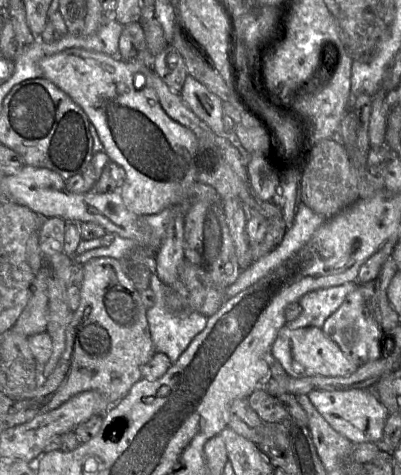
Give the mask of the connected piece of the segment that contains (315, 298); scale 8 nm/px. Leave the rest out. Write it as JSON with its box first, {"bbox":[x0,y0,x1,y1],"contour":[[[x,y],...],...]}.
{"bbox":[289,281,360,329],"contour":[[[353,281],[305,294],[298,301],[301,314],[289,323],[289,327],[293,329],[305,327],[322,328],[326,319],[341,306],[347,295],[358,286],[360,285]]]}

